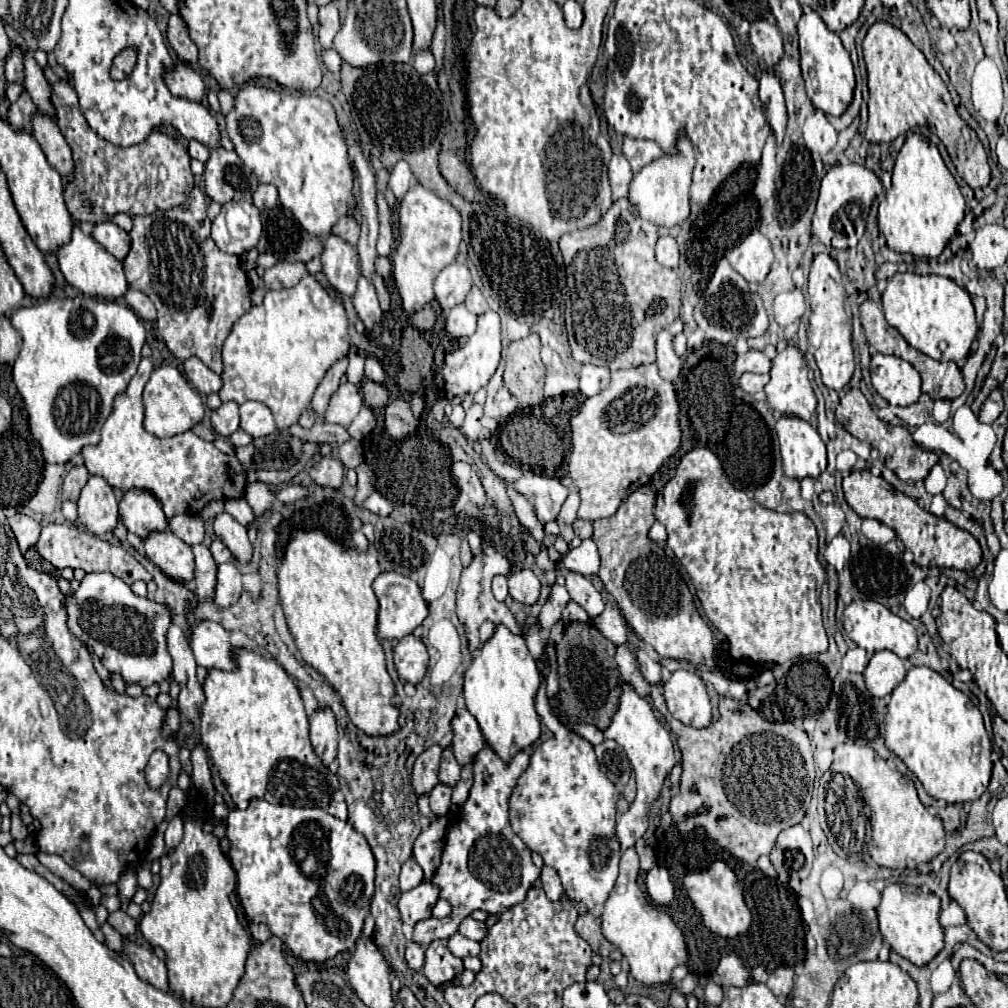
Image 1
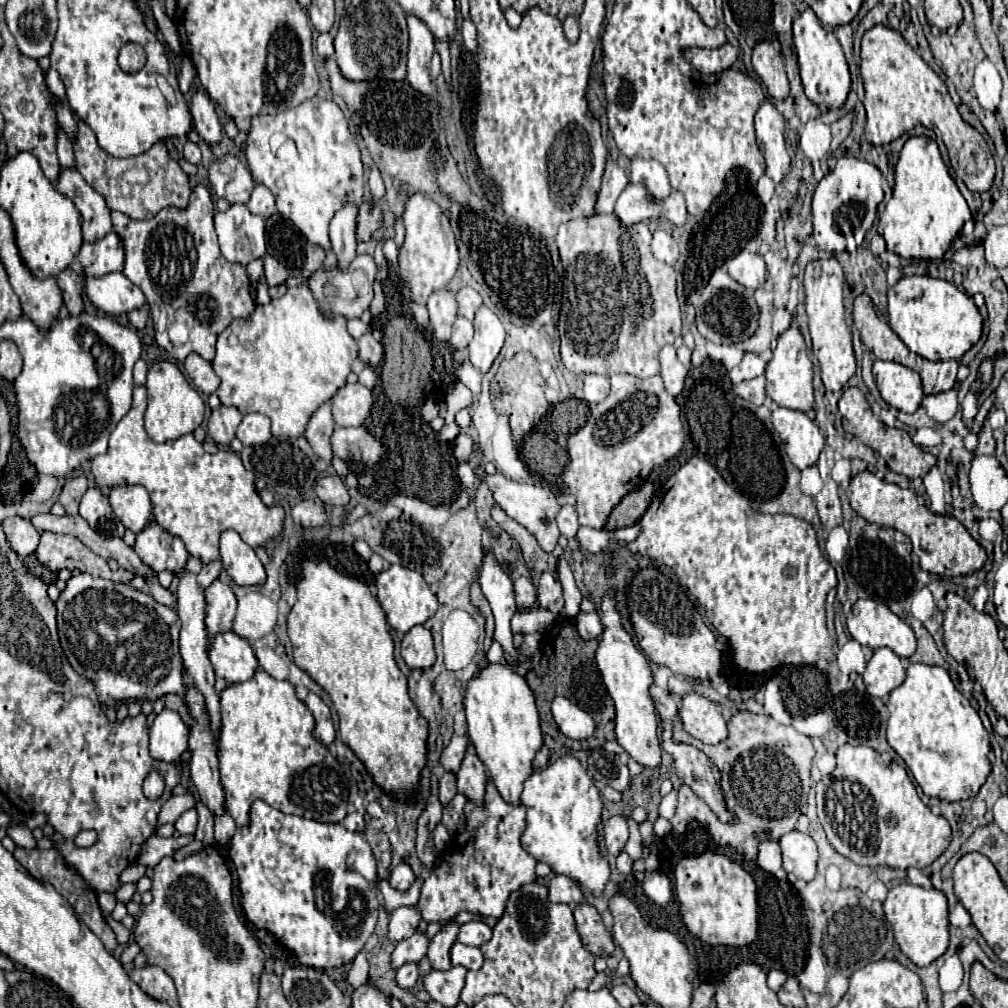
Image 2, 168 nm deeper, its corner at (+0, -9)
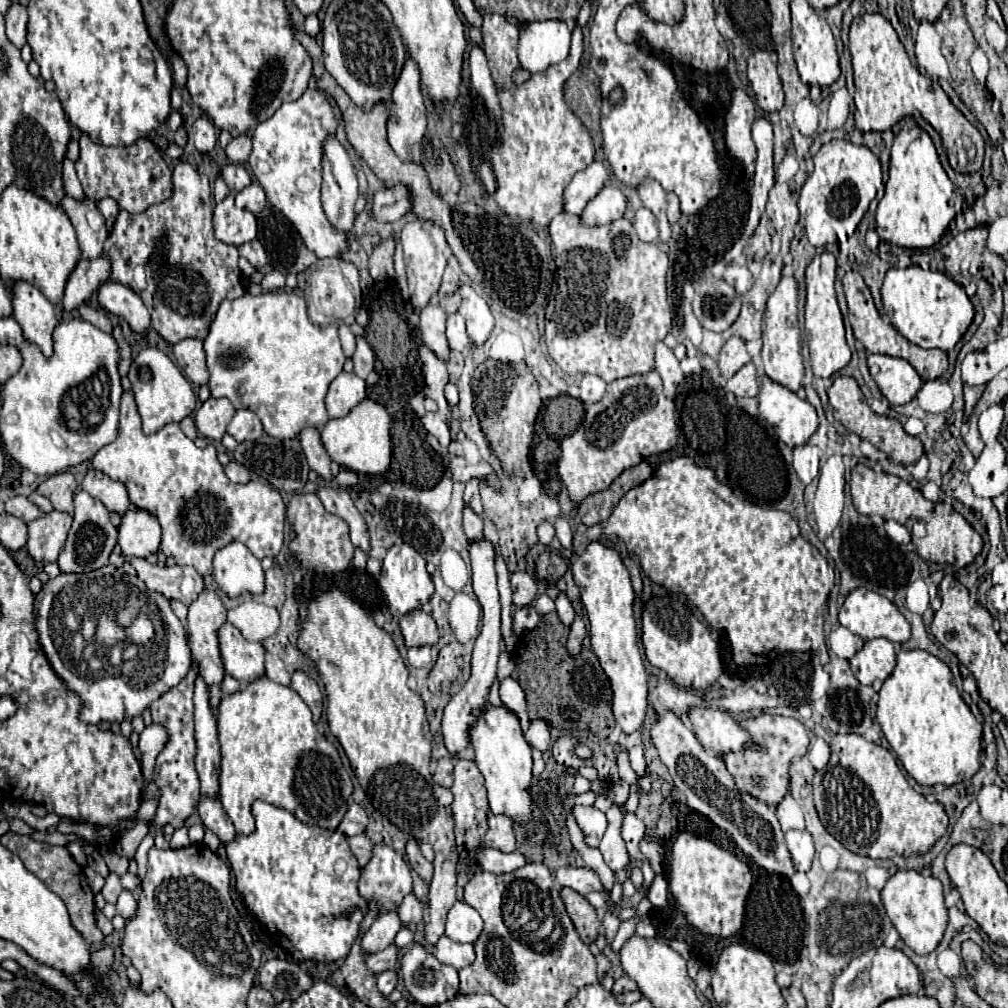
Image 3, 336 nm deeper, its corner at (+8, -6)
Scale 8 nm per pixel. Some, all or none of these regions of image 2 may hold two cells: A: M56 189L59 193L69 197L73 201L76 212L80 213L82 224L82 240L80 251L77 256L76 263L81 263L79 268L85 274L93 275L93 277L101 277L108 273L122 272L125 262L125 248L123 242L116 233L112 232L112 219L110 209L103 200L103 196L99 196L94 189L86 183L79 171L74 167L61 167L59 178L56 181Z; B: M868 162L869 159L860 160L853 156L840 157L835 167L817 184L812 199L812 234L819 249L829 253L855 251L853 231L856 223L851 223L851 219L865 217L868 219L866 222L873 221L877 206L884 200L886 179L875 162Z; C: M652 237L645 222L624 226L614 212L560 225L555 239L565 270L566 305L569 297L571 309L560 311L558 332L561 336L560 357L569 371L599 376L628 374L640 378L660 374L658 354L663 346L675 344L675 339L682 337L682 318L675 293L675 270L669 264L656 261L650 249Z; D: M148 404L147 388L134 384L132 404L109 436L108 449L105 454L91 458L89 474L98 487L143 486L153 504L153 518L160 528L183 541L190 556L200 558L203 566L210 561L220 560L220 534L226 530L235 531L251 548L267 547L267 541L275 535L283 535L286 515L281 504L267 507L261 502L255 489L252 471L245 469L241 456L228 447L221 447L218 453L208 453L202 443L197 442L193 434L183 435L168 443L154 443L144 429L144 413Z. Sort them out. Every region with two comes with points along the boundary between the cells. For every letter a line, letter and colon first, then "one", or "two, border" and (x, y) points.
A: two, border (111, 232), (96, 240), (84, 242)
B: one
C: one
D: one

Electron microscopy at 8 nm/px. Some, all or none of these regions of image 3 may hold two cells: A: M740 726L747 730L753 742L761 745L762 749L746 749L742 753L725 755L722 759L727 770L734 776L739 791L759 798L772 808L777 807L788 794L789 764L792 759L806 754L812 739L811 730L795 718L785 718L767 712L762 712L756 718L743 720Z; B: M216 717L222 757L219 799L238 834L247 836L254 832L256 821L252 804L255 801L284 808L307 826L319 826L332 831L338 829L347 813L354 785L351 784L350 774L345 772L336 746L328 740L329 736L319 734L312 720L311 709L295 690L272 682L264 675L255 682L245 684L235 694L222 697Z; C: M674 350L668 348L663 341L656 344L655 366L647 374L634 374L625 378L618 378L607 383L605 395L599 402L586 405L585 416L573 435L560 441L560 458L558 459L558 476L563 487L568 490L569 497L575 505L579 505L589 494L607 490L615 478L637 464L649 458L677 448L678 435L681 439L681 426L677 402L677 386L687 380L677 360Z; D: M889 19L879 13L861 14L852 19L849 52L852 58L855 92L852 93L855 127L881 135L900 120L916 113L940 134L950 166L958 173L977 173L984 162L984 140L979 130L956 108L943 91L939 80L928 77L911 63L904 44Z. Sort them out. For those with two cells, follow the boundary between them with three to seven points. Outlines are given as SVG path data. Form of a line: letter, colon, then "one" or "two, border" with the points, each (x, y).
A: one
B: one
C: two, border (654, 369), (660, 378), (663, 392), (668, 397), (676, 400)
D: one

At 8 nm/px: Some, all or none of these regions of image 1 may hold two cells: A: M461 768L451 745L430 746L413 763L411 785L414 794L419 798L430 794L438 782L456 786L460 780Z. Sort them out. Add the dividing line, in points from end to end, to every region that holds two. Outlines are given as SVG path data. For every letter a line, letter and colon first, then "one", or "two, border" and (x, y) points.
A: two, border (443, 745), (437, 776), (439, 781)

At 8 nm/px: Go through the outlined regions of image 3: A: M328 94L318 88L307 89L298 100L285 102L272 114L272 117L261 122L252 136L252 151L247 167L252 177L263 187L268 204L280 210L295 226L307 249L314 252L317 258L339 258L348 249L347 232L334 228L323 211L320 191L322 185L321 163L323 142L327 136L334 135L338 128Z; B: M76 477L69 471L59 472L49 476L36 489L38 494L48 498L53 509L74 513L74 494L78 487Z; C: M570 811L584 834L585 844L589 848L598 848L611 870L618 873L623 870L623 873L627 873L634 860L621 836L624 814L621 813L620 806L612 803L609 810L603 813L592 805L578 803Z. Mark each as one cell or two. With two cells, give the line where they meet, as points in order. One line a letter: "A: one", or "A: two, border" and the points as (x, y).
A: one
B: one
C: two, border (604, 813), (607, 821), (606, 830), (597, 844), (598, 847)

